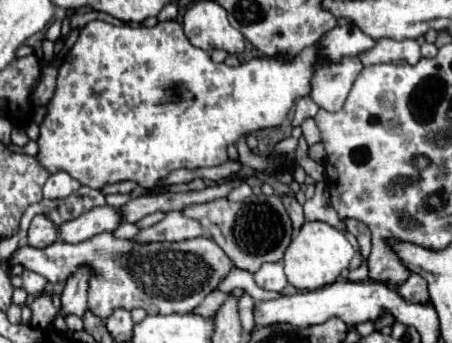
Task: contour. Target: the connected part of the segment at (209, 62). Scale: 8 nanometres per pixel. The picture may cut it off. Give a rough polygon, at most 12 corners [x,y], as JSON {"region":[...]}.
{"region":[[177,20],[89,22],[59,66],[39,164],[105,188],[221,166],[279,126],[329,30],[229,68]]}

